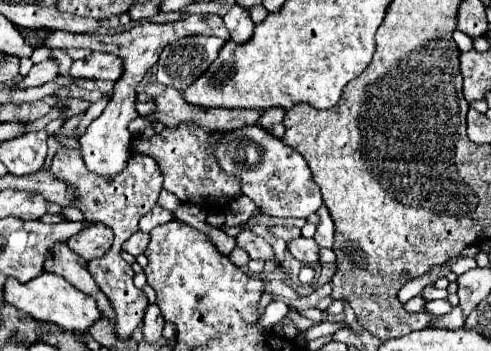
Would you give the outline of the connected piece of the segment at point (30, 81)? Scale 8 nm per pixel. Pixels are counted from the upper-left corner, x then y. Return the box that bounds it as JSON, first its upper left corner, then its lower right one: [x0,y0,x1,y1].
[17,59,59,87]

